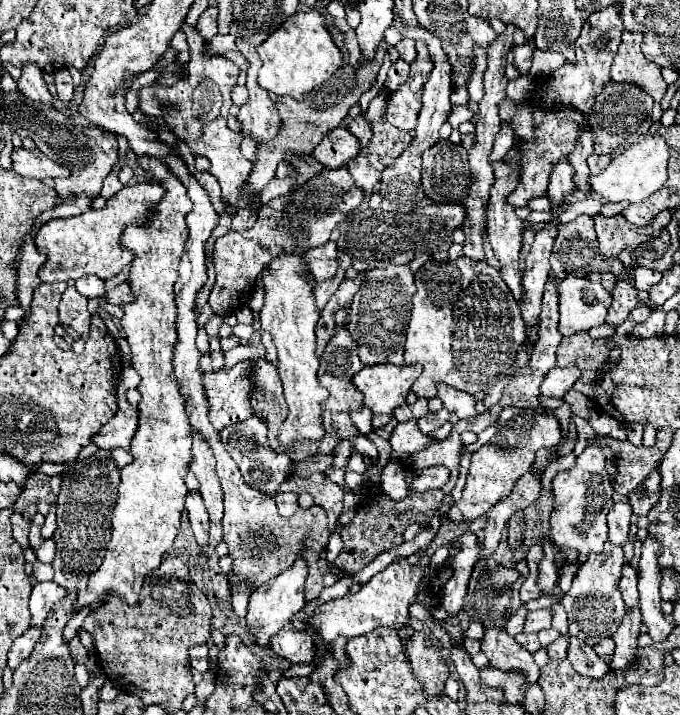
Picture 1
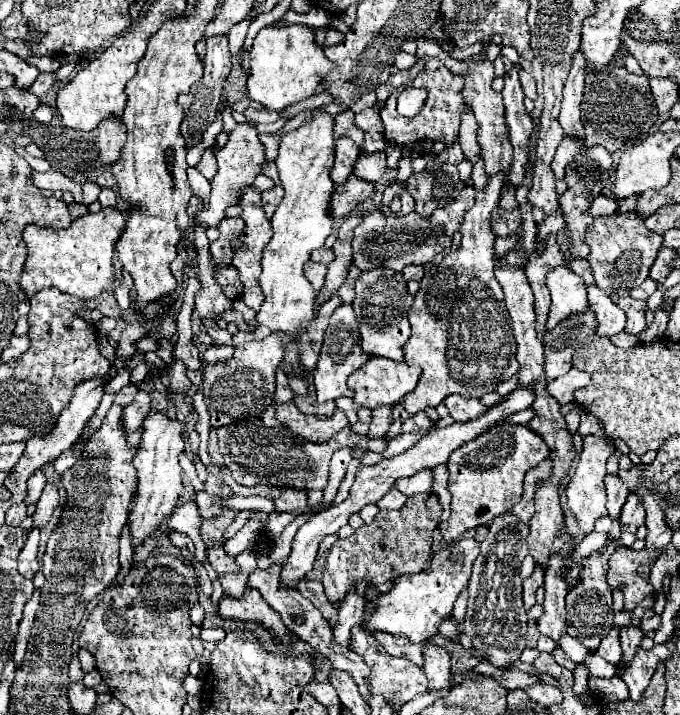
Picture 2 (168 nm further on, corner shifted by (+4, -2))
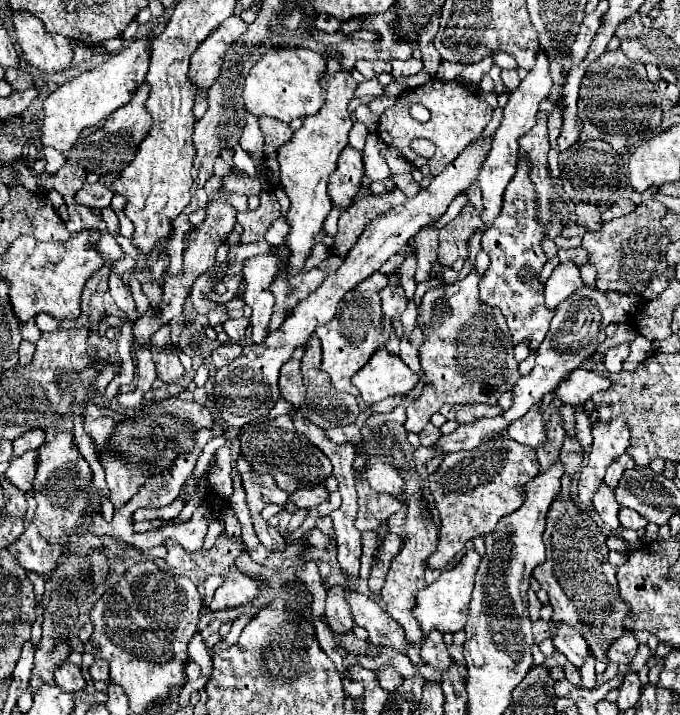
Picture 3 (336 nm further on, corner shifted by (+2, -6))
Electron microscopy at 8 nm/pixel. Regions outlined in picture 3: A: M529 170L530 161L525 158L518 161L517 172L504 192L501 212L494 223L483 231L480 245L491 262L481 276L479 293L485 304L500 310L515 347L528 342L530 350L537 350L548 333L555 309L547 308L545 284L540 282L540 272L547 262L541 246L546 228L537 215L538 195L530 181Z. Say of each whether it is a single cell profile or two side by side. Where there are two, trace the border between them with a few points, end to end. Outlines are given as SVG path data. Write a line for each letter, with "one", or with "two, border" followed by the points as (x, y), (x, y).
A: one

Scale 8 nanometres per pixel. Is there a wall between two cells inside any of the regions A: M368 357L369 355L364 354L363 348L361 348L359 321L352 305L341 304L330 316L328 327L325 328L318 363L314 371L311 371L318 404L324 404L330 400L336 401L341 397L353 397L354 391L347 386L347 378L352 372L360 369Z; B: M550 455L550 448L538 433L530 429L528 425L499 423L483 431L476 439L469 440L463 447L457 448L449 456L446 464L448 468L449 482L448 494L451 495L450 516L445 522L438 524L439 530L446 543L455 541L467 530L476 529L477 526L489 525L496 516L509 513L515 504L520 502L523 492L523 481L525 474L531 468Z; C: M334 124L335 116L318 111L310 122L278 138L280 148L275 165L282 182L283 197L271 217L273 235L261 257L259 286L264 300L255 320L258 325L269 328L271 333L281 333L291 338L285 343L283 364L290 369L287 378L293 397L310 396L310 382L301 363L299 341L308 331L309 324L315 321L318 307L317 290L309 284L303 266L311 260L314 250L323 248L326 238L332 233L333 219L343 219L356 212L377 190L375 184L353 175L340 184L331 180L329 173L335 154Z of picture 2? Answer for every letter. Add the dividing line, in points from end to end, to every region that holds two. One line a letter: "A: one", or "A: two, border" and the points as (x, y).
A: one
B: one
C: two, border (335, 184), (328, 203), (328, 214), (333, 218)

